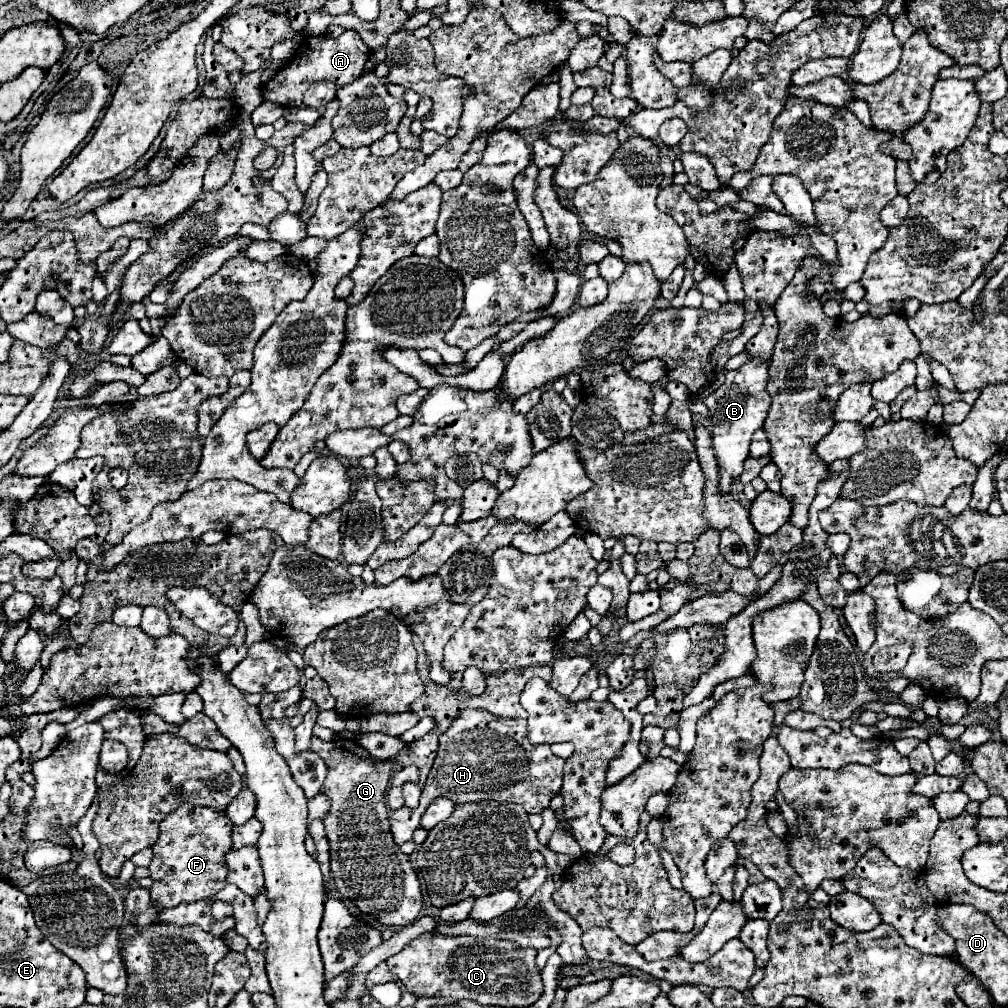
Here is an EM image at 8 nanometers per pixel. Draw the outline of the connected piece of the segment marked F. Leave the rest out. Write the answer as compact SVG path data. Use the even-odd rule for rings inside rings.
M182 804L172 814L168 814L166 820L160 822L160 836L156 844L152 846L154 858L148 866L150 876L154 880L150 888L152 900L160 904L162 908L172 908L172 906L178 906L180 902L198 902L220 892L226 886L224 884L224 852L232 848L230 834L232 834L232 826L228 824L228 816L224 816L224 812L214 812L212 808Z

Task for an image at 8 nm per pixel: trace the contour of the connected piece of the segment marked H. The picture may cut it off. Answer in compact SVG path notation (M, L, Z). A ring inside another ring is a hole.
M486 710L462 712L452 726L440 736L438 756L422 788L418 808L400 808L390 816L390 830L396 844L412 840L414 830L428 804L436 798L448 798L454 804L470 804L482 800L516 802L526 812L542 812L550 806L552 796L562 786L564 760L550 752L548 744L530 746L526 740L526 720L500 718Z

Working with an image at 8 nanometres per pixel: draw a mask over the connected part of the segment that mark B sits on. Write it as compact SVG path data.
M750 360L742 368L726 372L724 384L718 390L714 390L710 396L704 398L710 410L710 422L712 422L712 448L714 448L716 462L718 462L720 496L730 494L734 480L742 474L742 464L748 458L748 446L750 446L752 434L766 420L768 404L770 404L766 382L768 382L768 362Z

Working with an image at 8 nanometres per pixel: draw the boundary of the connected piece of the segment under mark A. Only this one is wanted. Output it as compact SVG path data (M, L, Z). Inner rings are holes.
M346 30L338 38L330 38L330 36L306 36L304 42L302 42L302 46L298 48L296 56L288 62L288 66L280 68L278 74L268 84L262 86L262 96L264 96L264 100L276 102L280 106L300 108L304 92L314 82L326 80L326 82L334 82L336 86L346 86L346 84L350 84L352 80L356 80L362 74L364 64L368 62L368 56L370 56L368 46L352 30Z

